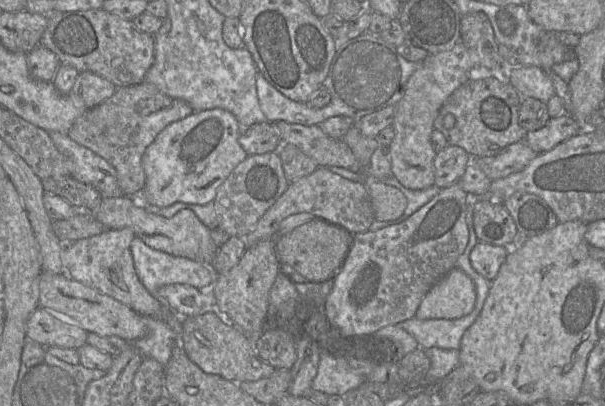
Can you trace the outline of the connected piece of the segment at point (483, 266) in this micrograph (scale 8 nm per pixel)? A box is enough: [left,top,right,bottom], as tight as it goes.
[470,241,508,281]

